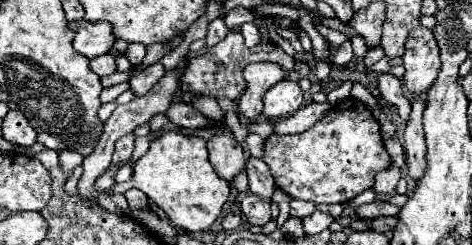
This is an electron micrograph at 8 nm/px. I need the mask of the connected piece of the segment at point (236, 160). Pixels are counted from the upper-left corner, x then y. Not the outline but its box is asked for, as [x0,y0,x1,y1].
[207,132,245,182]

